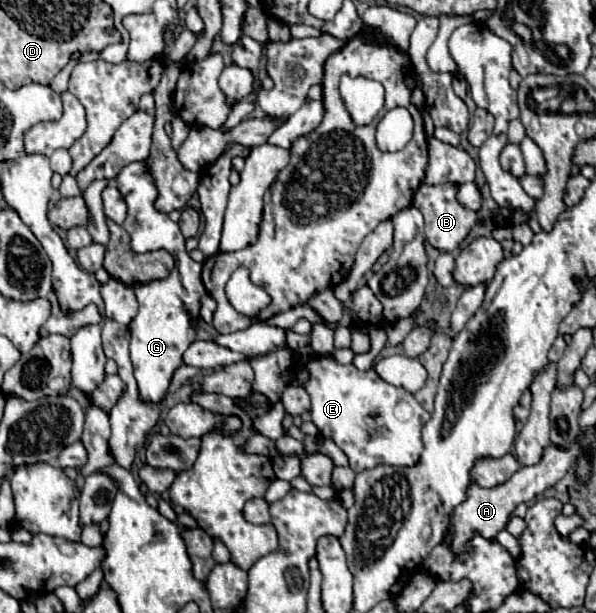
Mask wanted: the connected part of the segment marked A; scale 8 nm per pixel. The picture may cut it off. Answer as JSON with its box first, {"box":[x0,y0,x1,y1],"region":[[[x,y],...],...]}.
{"box":[450,444,580,556],"region":[[[572,444],[568,452],[562,452],[556,446],[548,446],[542,454],[542,460],[536,466],[522,466],[508,482],[504,482],[504,484],[500,484],[492,490],[482,488],[478,484],[472,484],[470,490],[468,490],[468,498],[452,512],[452,532],[454,532],[454,536],[452,536],[452,542],[450,542],[450,550],[456,556],[468,552],[468,542],[474,536],[496,540],[498,532],[506,530],[506,524],[514,514],[514,508],[522,502],[536,500],[540,494],[544,494],[544,490],[552,488],[560,478],[564,478],[564,474],[572,468],[578,452],[580,452],[578,444]]]}

